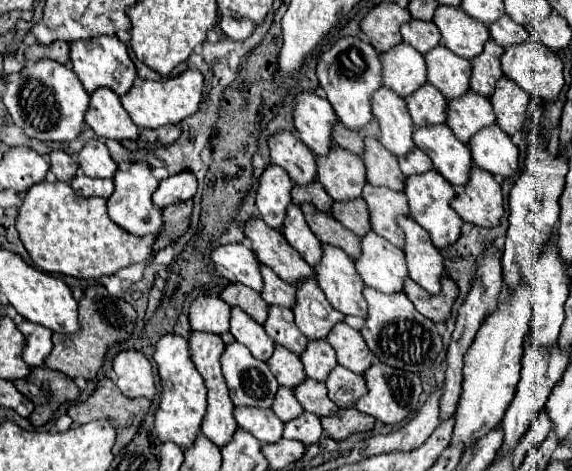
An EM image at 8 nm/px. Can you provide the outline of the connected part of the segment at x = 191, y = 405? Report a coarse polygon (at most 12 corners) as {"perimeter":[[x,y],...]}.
{"perimeter":[[158,339],[154,431],[188,447],[206,415],[206,385],[188,341]]}

